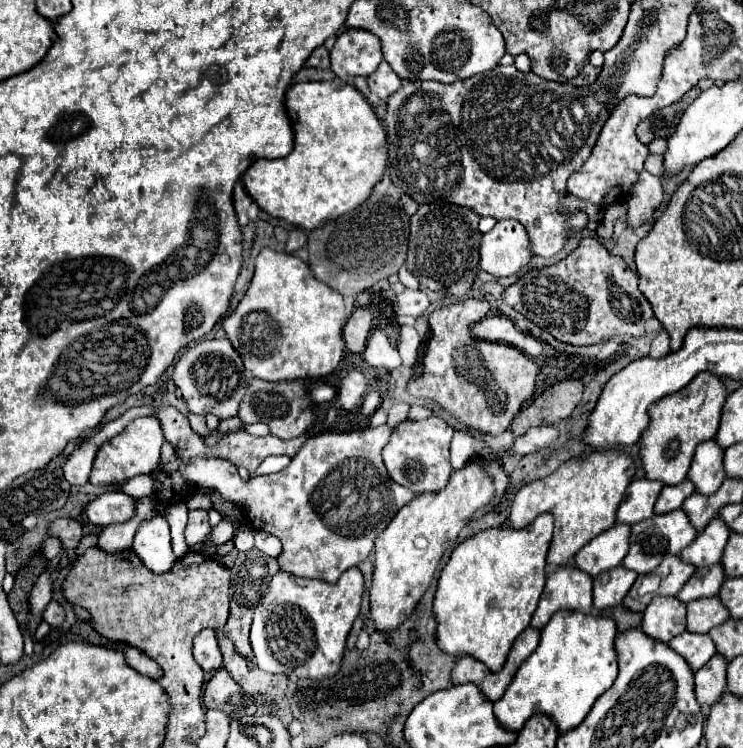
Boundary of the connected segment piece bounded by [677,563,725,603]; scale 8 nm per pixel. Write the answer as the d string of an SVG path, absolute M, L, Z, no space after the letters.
M717 563L717 565L711 565L707 569L701 569L697 571L685 585L683 589L679 591L679 599L689 603L693 599L701 599L701 597L713 597L719 593L721 585L725 581L725 571L723 571L723 565Z

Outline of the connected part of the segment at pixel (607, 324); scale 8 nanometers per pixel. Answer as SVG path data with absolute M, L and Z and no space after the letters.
M583 237L579 247L563 261L529 269L503 291L503 301L543 331L549 331L557 341L569 345L595 345L615 335L641 337L653 309L637 287L639 277L621 257L603 253L601 249L603 245L597 239Z

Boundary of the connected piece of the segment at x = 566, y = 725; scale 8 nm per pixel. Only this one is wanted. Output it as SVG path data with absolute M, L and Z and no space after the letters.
M557 611L541 629L541 643L519 667L505 695L495 701L493 711L505 729L521 731L529 717L549 713L559 731L577 727L591 711L595 699L617 679L619 665L615 653L617 625L613 619L579 611Z

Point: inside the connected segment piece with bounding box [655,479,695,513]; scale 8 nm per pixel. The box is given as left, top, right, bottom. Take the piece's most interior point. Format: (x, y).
(671, 498)

